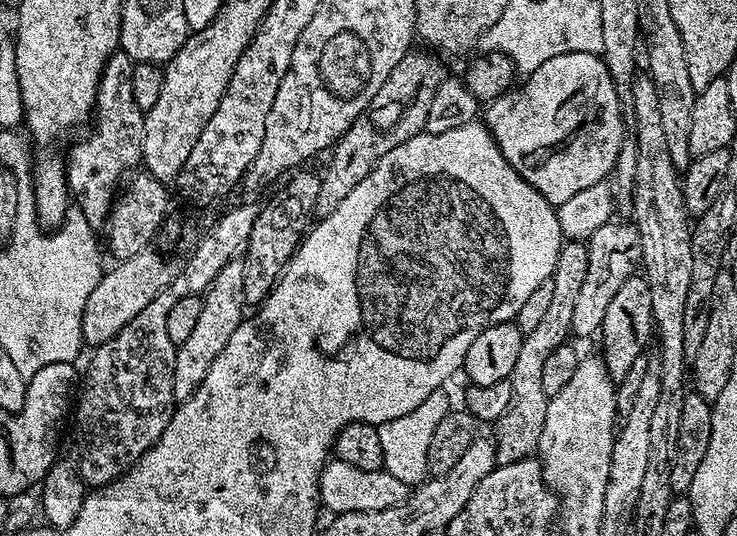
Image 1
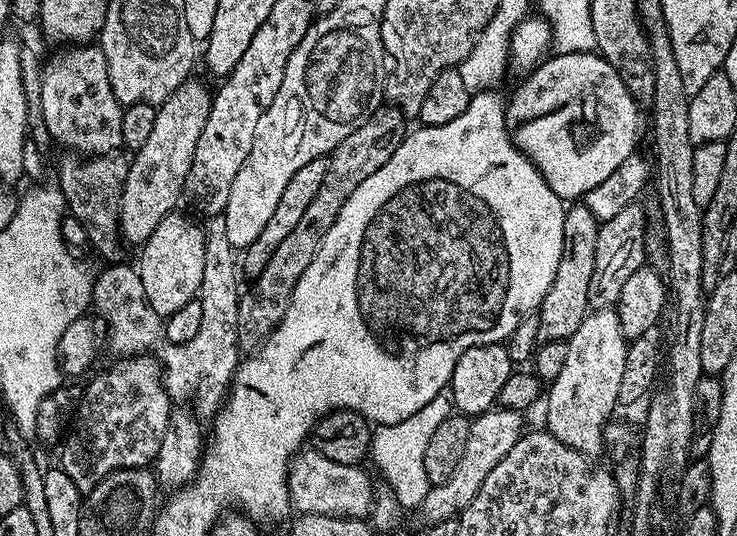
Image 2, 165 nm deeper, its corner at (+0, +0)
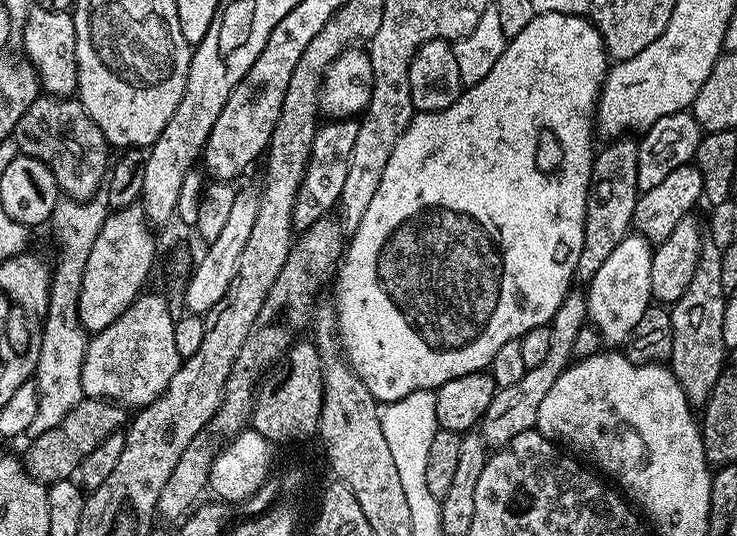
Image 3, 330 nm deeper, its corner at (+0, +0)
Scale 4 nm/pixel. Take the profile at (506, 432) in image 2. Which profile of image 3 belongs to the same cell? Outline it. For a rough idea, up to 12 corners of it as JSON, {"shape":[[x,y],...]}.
{"shape":[[569,291],[549,321],[539,366],[497,389],[480,421],[484,443],[531,431],[538,406],[573,359],[587,297]]}

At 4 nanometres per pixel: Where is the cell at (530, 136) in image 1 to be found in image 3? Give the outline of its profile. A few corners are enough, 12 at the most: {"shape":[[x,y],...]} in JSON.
{"shape":[[655,40],[613,63],[595,131],[620,138],[691,109],[712,54]]}

